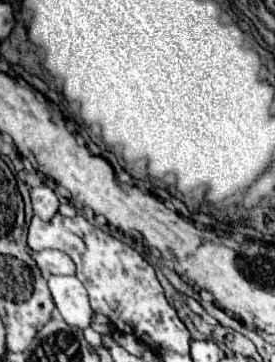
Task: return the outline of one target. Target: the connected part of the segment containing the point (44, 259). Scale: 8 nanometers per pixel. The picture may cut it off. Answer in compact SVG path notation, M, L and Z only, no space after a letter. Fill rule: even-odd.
M39 251L35 255L35 263L41 269L41 273L47 275L73 275L73 261L69 261L69 257L65 257L65 253L57 253L57 251Z

